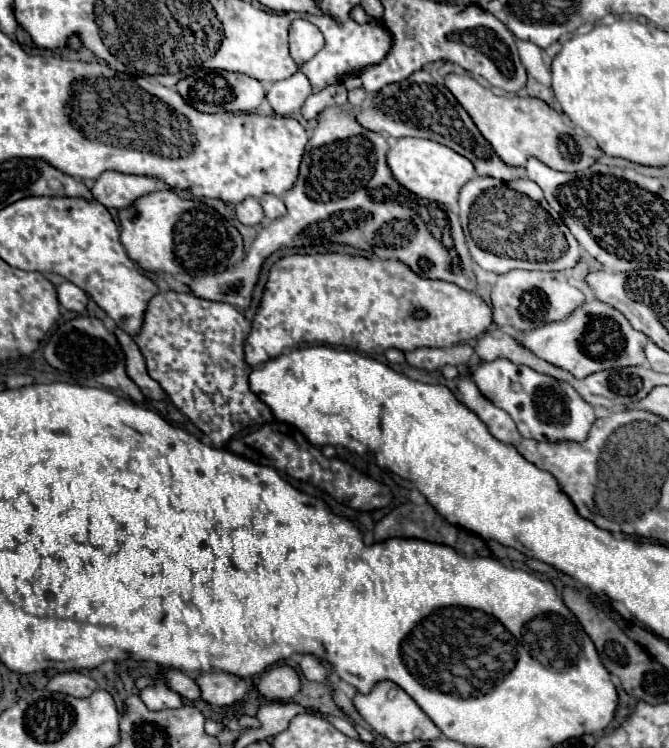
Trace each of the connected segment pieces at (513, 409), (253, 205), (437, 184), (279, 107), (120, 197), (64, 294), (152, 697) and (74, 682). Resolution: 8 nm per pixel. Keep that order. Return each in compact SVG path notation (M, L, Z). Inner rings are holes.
M508 360L482 362L472 370L472 380L494 406L512 416L524 438L538 442L584 442L596 420L594 408L568 382L540 374L528 366L518 366Z
M246 198L236 206L236 218L244 226L258 226L264 220L264 210L256 198Z
M398 138L390 146L386 154L386 162L394 180L400 186L404 186L408 192L446 206L454 204L458 200L460 186L464 186L464 182L476 176L476 170L472 162L468 162L468 158L456 154L448 146L440 146L438 142L424 138Z
M296 72L294 76L272 84L268 90L268 102L276 114L288 116L304 106L308 94L312 94L308 78L302 72Z
M108 170L96 180L96 184L92 188L92 196L106 208L122 210L122 208L132 206L144 194L158 190L158 186L160 184L156 178L120 174L120 172Z
M64 282L58 286L58 300L66 310L78 312L78 314L82 314L88 306L88 296L84 294L84 290L74 286L72 282Z
M154 684L140 690L140 700L148 710L166 710L166 708L182 708L184 702L178 694L172 694L164 684Z
M60 672L48 682L48 688L74 698L88 698L96 690L96 682L80 672Z

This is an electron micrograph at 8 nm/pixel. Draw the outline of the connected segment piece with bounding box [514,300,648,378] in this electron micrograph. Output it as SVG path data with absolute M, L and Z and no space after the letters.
M600 300L584 302L564 322L540 326L540 330L530 330L528 334L514 332L514 336L524 346L528 346L538 358L568 370L576 378L586 378L588 374L600 370L646 364L644 346L648 338L634 330L618 310L612 310L612 306L604 306L604 302Z

